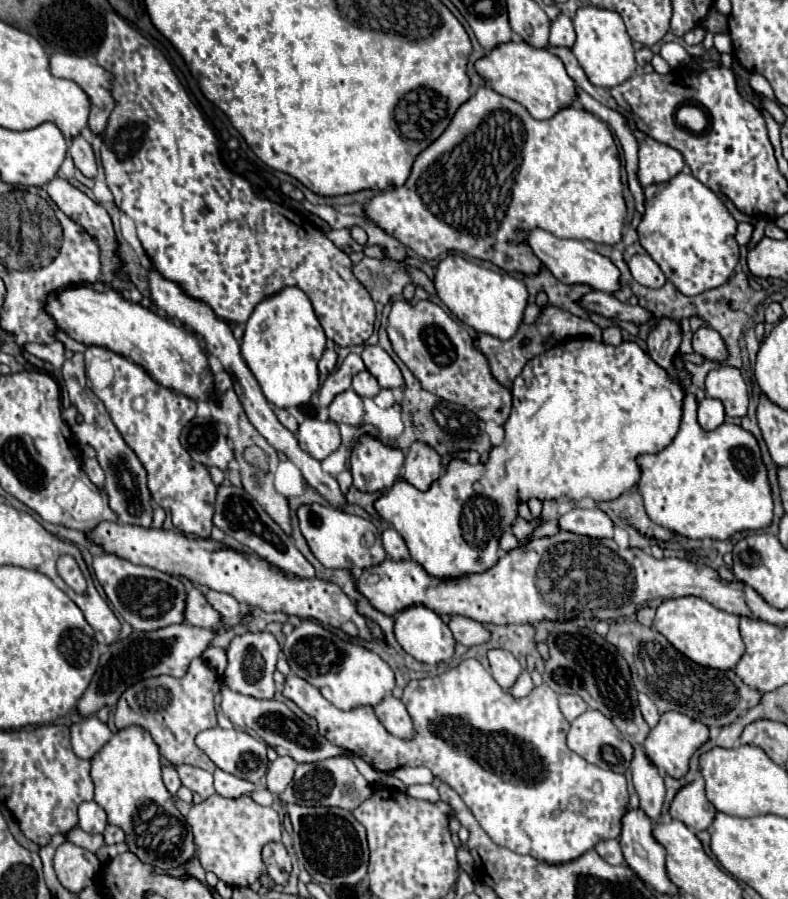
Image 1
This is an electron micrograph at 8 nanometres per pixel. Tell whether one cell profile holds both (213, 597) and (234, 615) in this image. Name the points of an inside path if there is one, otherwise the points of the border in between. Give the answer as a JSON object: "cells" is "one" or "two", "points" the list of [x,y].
{"cells":"one","points":[[228,614]]}

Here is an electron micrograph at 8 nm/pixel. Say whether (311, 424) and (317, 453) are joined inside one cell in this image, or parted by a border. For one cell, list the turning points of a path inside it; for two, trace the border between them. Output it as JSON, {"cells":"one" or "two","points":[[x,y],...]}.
{"cells":"one","points":[[309,437]]}

